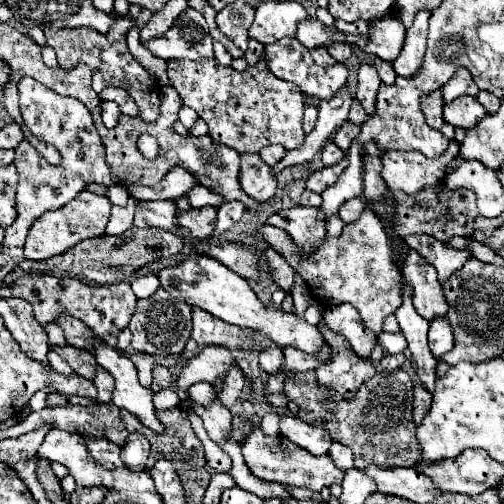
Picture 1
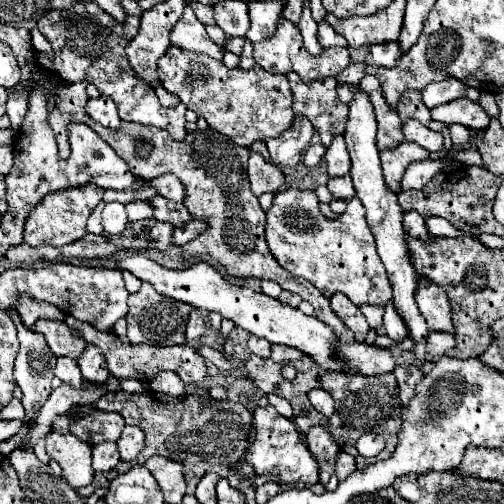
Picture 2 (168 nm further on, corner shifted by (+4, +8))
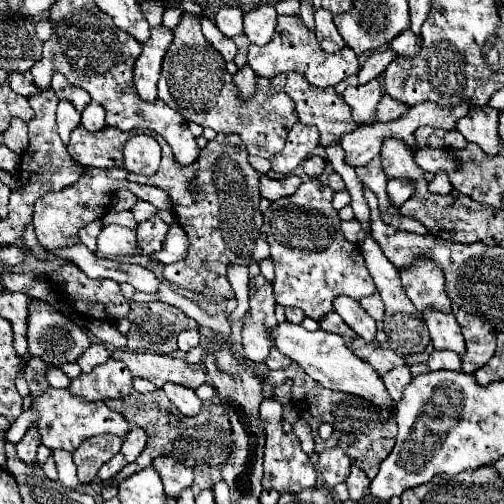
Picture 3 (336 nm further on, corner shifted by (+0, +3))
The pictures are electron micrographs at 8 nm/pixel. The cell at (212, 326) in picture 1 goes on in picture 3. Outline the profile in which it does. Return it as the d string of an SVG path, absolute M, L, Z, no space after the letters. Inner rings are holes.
M190 329L190 331L184 331L178 335L178 349L182 351L190 351L192 347L196 347L200 341L200 333L196 329Z

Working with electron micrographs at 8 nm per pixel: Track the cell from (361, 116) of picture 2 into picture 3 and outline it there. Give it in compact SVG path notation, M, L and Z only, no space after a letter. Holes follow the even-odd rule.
M372 79L364 85L348 87L342 97L352 107L352 115L358 123L370 123L370 121L374 121L374 111L376 111L380 97L382 97L380 81Z

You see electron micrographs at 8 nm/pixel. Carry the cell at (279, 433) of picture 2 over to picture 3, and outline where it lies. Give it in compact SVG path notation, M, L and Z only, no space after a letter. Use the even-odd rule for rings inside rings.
M268 397L260 405L260 415L266 427L266 447L264 447L264 489L276 489L278 493L298 493L300 489L312 487L316 483L316 471L308 459L308 455L300 449L300 441L294 433L282 431L282 405Z

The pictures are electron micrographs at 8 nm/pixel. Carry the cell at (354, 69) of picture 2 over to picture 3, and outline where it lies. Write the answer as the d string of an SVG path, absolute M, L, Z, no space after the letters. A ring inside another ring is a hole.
M382 47L380 51L374 51L374 53L366 59L366 63L362 65L362 69L360 69L360 73L358 73L360 83L366 83L368 79L374 79L374 77L382 75L384 69L390 65L390 61L392 61L394 57L396 57L396 51L392 51L392 49L388 49L388 47Z

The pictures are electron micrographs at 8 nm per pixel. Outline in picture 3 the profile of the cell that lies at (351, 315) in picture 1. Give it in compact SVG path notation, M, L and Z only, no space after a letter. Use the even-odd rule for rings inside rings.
M346 295L334 299L334 311L344 319L344 323L354 329L364 341L372 343L376 337L376 323L374 319L362 309L362 305Z

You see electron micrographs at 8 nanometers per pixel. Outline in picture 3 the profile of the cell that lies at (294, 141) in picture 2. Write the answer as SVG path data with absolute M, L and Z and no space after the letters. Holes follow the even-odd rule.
M296 123L286 139L286 147L282 149L282 153L278 153L272 159L272 171L286 175L292 173L304 159L308 159L314 151L314 147L320 143L320 135L316 127L304 125L304 123Z

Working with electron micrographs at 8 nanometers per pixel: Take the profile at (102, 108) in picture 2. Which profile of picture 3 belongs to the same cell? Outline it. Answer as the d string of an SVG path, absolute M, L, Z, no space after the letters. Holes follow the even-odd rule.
M90 101L86 109L82 111L82 127L88 131L100 131L104 127L104 109L100 109L98 103Z

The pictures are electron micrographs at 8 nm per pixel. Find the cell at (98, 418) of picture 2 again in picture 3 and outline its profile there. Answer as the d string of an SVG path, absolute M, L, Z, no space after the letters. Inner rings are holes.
M96 435L90 437L88 441L84 441L84 445L80 445L80 449L76 449L74 453L74 463L78 467L78 481L82 485L88 485L96 479L98 469L120 451L122 441L112 437L112 435Z

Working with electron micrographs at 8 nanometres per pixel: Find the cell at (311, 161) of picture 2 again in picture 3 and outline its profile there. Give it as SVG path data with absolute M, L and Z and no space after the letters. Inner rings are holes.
M308 157L304 163L302 163L302 167L304 167L304 173L308 175L308 177L318 177L322 171L324 171L324 159L322 157Z

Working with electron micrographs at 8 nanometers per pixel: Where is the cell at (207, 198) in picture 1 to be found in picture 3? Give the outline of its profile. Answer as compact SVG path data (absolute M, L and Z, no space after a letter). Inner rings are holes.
M86 167L82 177L76 183L64 187L58 193L46 193L44 197L40 197L36 201L36 205L34 205L34 229L36 229L36 237L38 237L40 245L44 249L54 249L60 245L74 245L74 235L78 233L78 229L88 225L90 221L98 219L100 215L104 215L108 209L110 197L120 189L132 191L138 199L152 203L156 209L170 209L168 195L162 189L148 187L148 185L142 187L142 185L130 183L124 175L124 169Z

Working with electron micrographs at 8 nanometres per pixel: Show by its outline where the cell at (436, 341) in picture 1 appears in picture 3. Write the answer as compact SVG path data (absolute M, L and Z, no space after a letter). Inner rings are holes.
M434 351L428 359L428 367L430 367L430 371L440 371L440 369L462 371L462 361L452 351Z

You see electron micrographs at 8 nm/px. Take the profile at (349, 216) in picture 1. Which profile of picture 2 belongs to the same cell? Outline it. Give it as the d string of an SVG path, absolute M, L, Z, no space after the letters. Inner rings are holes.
M350 176L330 178L326 186L332 192L332 198L336 198L336 200L352 200L356 196L356 192L352 188L352 178Z

